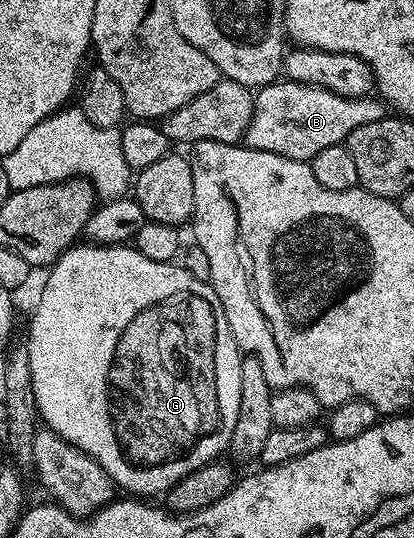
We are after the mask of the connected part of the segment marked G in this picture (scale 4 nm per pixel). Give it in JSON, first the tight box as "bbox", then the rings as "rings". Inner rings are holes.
{"bbox":[29,241,244,497],"rings":[[[89,241],[79,242],[69,247],[66,252],[49,268],[47,283],[44,285],[43,297],[39,307],[29,316],[30,364],[32,365],[32,389],[34,405],[47,428],[91,455],[108,473],[115,488],[124,490],[134,497],[161,496],[170,490],[176,481],[188,473],[200,469],[205,463],[215,462],[221,451],[230,445],[232,429],[236,429],[236,413],[240,413],[240,365],[244,358],[237,341],[228,329],[228,317],[224,317],[224,305],[216,297],[213,287],[204,279],[192,277],[185,266],[177,262],[161,263],[144,257],[133,245],[99,245]]]}

